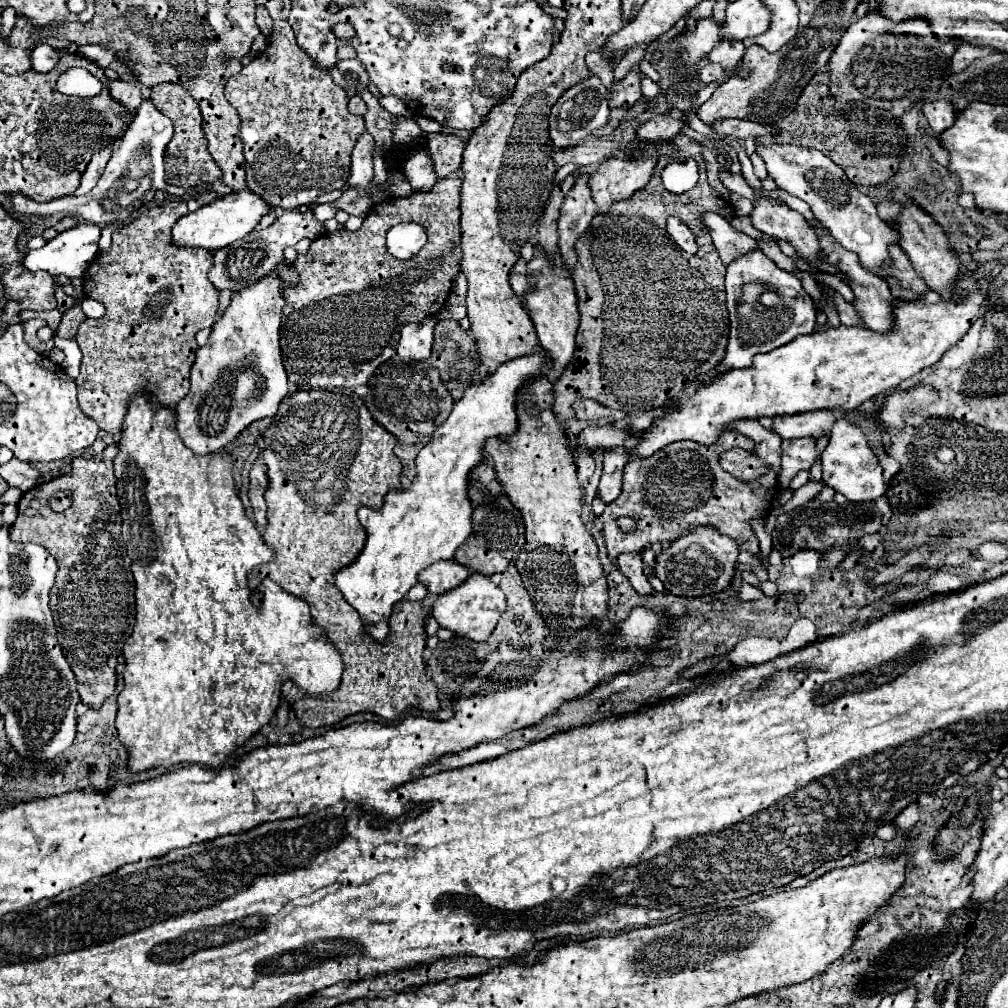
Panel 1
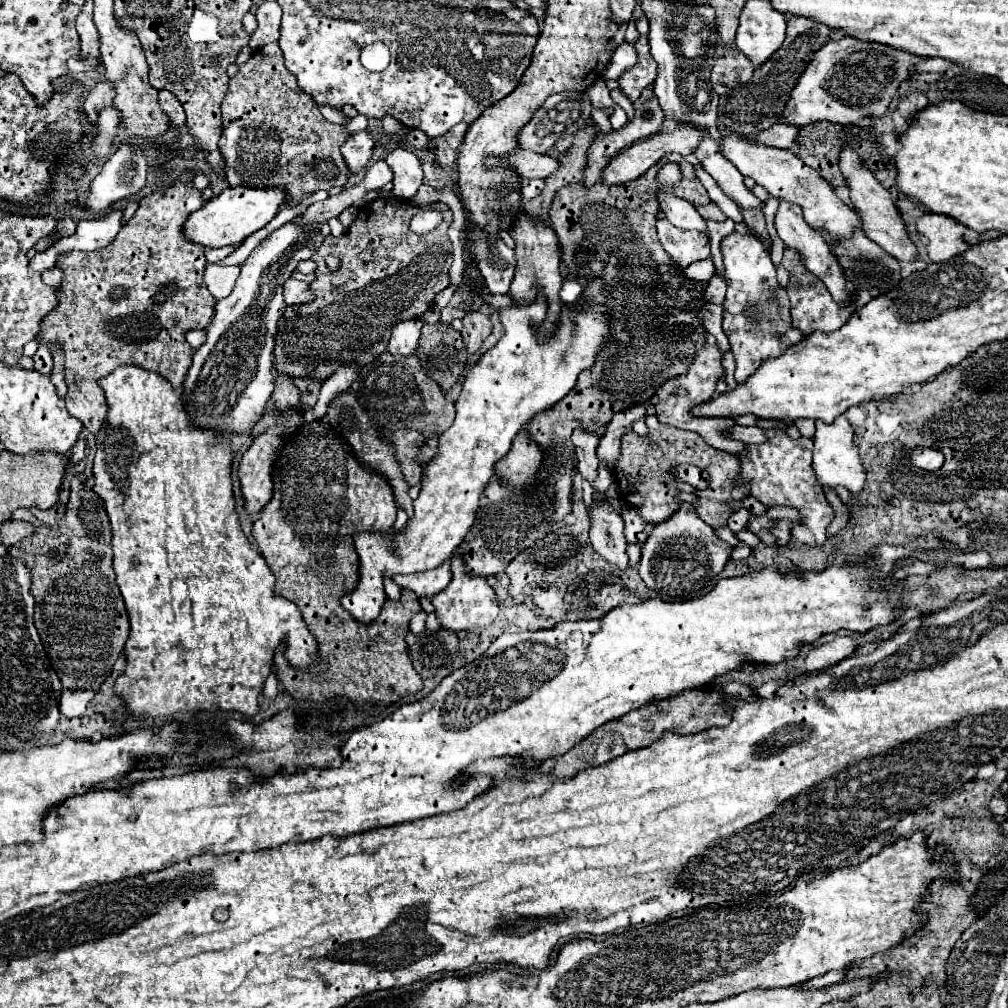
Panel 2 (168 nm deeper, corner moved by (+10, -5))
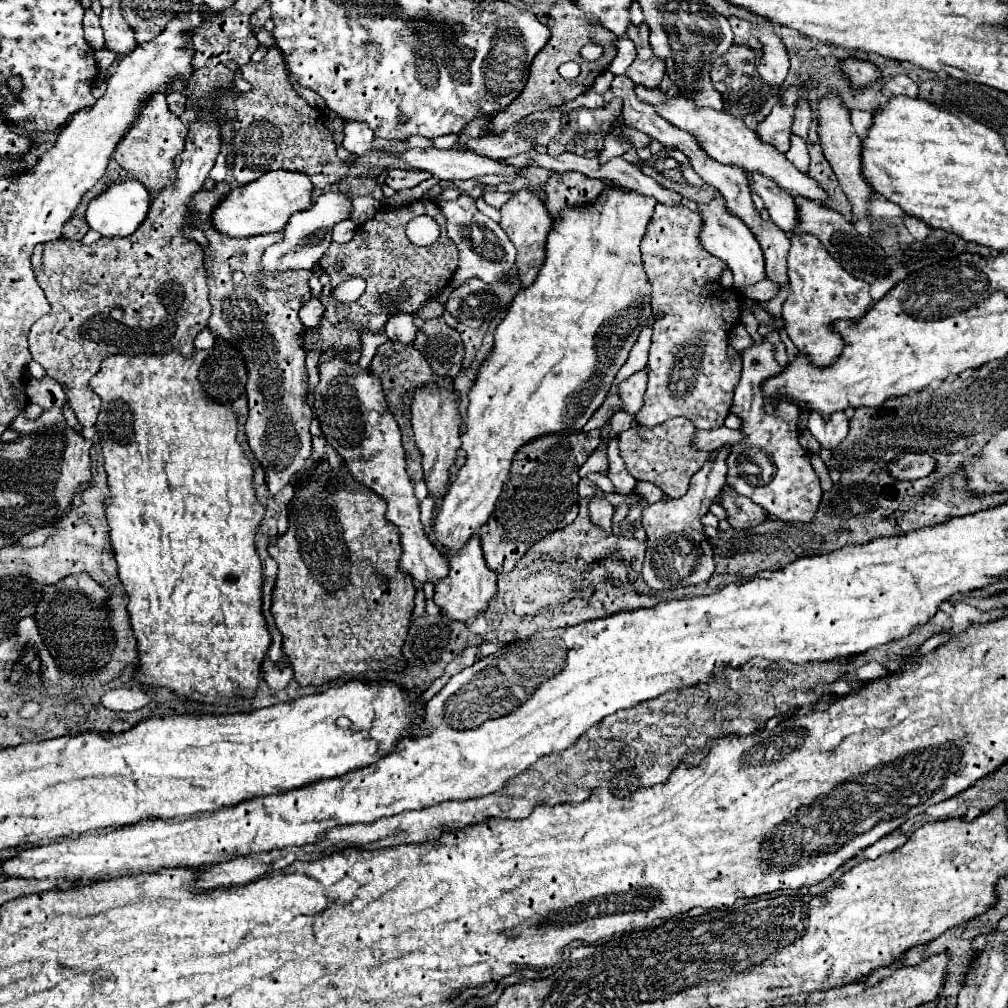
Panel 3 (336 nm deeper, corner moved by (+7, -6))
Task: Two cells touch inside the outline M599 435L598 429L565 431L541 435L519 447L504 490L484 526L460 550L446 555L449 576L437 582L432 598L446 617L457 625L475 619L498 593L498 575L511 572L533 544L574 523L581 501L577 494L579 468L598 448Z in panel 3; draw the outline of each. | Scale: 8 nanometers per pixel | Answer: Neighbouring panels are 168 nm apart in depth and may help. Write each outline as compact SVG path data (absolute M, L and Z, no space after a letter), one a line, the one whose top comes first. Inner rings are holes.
M598 429L565 431L541 435L519 447L495 509L476 532L490 570L498 575L511 572L533 544L574 523L581 501L577 494L579 468L598 448L599 435Z
M479 535L471 536L460 550L449 552L446 557L450 566L449 576L437 582L432 599L451 621L456 621L457 625L464 622L463 625L466 625L483 612L498 593L498 574L486 566Z

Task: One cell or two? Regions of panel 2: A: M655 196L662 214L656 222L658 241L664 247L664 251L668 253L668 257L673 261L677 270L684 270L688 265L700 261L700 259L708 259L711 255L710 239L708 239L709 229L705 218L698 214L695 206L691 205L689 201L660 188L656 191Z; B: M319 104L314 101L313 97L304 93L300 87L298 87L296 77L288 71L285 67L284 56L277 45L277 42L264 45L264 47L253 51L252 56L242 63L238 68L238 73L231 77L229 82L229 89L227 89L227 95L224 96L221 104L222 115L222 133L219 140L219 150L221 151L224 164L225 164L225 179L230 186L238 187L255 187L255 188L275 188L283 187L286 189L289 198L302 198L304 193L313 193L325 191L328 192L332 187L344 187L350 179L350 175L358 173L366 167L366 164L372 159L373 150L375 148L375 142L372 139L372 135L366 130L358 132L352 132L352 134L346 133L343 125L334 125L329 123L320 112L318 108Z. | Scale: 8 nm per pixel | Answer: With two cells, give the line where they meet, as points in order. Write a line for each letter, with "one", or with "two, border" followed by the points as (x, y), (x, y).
A: two, border (661, 215), (680, 228), (696, 229), (707, 233)
B: two, border (349, 134), (339, 147), (339, 150), (352, 173)

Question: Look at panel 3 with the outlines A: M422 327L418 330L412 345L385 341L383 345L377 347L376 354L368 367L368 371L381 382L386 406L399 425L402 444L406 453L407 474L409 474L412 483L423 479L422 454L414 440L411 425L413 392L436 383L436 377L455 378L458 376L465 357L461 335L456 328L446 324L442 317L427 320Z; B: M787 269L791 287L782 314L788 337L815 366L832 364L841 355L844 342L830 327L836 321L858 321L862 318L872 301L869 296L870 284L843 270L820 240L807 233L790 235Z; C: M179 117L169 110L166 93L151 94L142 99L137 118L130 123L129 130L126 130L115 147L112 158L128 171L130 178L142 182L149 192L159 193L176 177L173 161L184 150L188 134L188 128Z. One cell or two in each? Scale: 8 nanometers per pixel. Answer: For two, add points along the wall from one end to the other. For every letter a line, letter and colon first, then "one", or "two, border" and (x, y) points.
A: two, border (411, 345), (421, 354), (436, 376)
B: one
C: one

